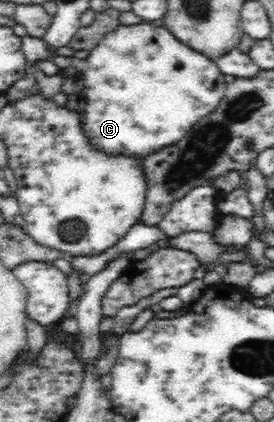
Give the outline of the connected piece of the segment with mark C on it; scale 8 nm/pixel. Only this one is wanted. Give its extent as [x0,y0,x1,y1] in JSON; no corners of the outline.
[71,22,227,156]

